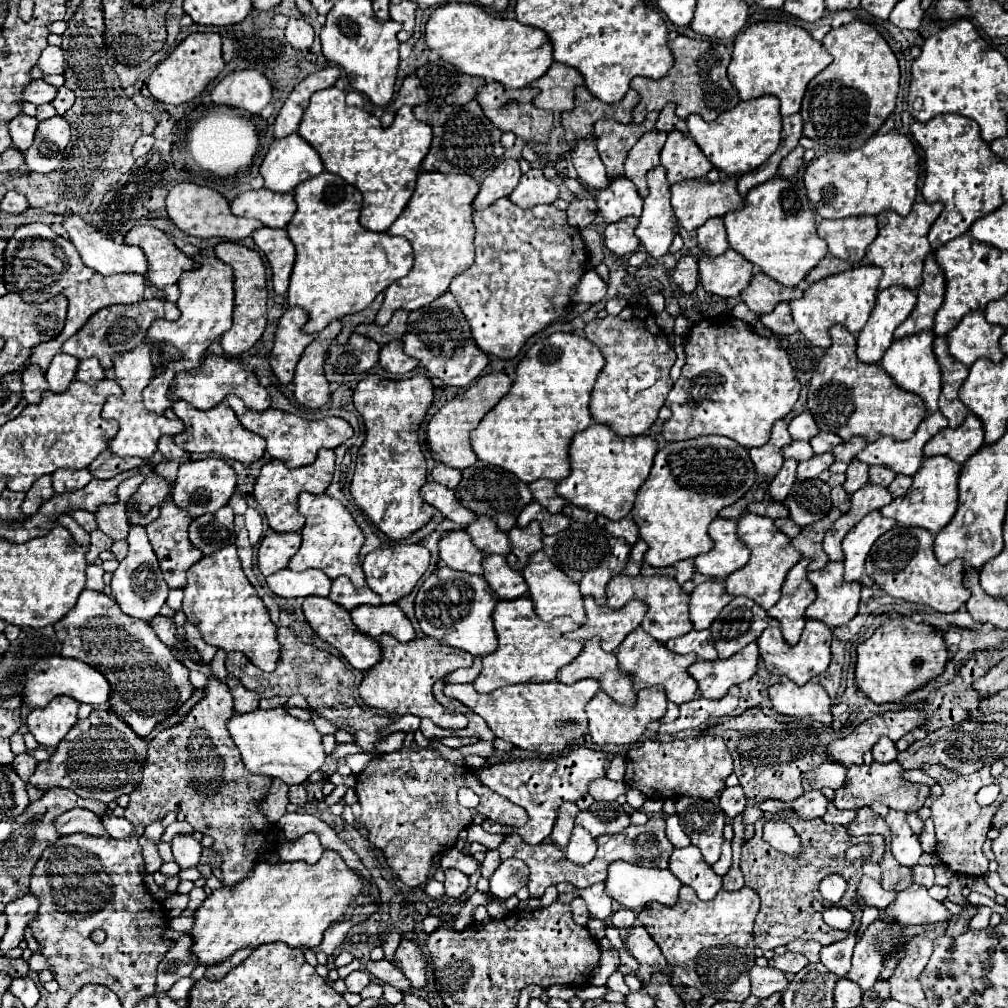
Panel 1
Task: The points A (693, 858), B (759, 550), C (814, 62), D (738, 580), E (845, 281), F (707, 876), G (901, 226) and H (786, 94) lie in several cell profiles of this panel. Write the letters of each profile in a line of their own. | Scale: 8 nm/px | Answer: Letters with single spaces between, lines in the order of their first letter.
A F
B D
C H
E
G

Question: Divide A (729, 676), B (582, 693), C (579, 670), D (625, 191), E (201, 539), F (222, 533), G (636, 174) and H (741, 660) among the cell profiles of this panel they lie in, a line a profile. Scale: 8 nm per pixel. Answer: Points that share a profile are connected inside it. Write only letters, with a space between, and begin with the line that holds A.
A H
B
C
D
E F
G

